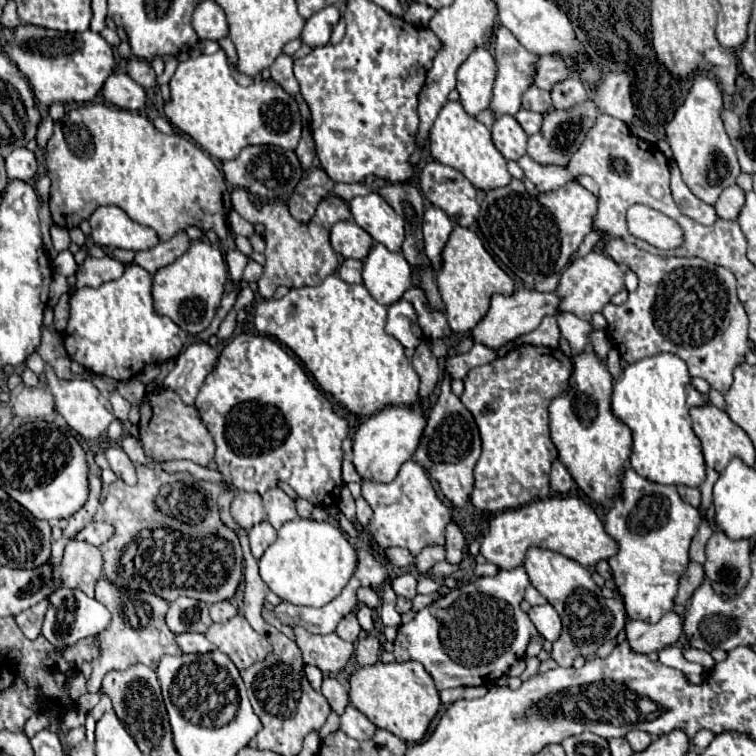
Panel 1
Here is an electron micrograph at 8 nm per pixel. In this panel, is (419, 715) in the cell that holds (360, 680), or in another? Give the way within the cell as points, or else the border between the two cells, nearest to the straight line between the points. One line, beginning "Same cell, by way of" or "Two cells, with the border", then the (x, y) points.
Same cell, by way of (389, 704)

